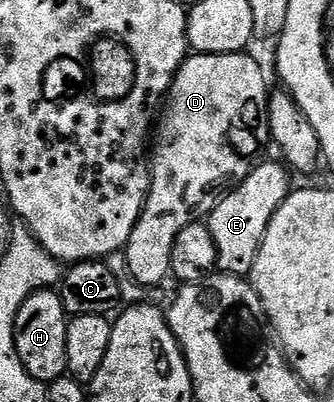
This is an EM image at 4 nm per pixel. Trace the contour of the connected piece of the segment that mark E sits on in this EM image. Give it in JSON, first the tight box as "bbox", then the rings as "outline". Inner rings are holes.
{"bbox":[208,163,292,277],"outline":[[[255,163],[250,169],[248,178],[244,178],[244,182],[230,189],[210,212],[208,223],[212,242],[216,242],[219,273],[249,277],[252,266],[256,266],[256,254],[264,242],[268,222],[272,222],[276,210],[292,191],[291,173],[281,163],[270,163],[274,164]]]}

